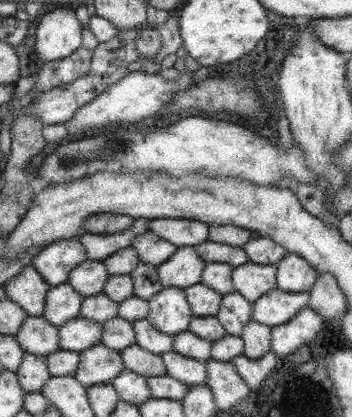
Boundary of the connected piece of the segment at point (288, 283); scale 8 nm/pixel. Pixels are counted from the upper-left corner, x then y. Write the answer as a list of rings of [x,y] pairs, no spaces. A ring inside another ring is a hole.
[[[294,253],[284,255],[276,267],[278,287],[285,292],[307,292],[318,277],[315,268]]]

